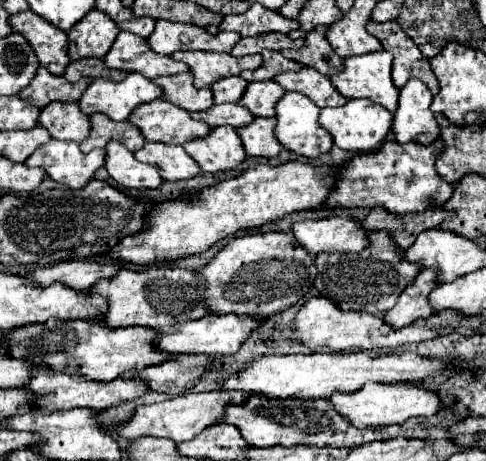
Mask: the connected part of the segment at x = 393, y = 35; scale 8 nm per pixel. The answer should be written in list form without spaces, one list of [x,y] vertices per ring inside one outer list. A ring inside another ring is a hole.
[[[368,21],[366,29],[368,33],[380,39],[386,51],[394,55],[392,81],[398,89],[416,77],[416,79],[422,79],[434,95],[438,93],[438,79],[430,69],[430,61],[420,53],[418,45],[400,29],[396,21],[388,21],[388,23]]]

